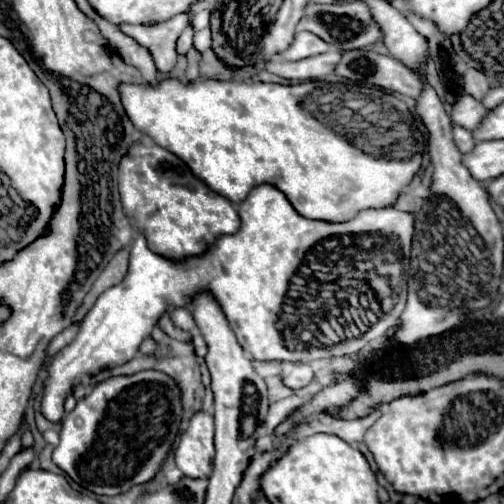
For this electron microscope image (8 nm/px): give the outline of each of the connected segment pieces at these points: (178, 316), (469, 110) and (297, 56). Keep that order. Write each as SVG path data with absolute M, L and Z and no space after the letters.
M188 309L174 311L174 313L172 313L172 323L174 323L178 329L184 329L184 331L192 331L192 329L194 329L194 319L192 319L192 313L190 313Z
M460 95L454 103L452 103L452 113L450 113L450 119L452 123L456 125L462 125L470 131L474 131L480 123L480 119L484 119L484 115L488 113L488 109L476 101L474 97L470 95Z
M300 31L300 33L294 35L292 45L282 55L288 61L300 61L300 59L320 55L320 53L326 53L326 51L330 51L330 45L324 43L318 35L312 35L310 31Z

